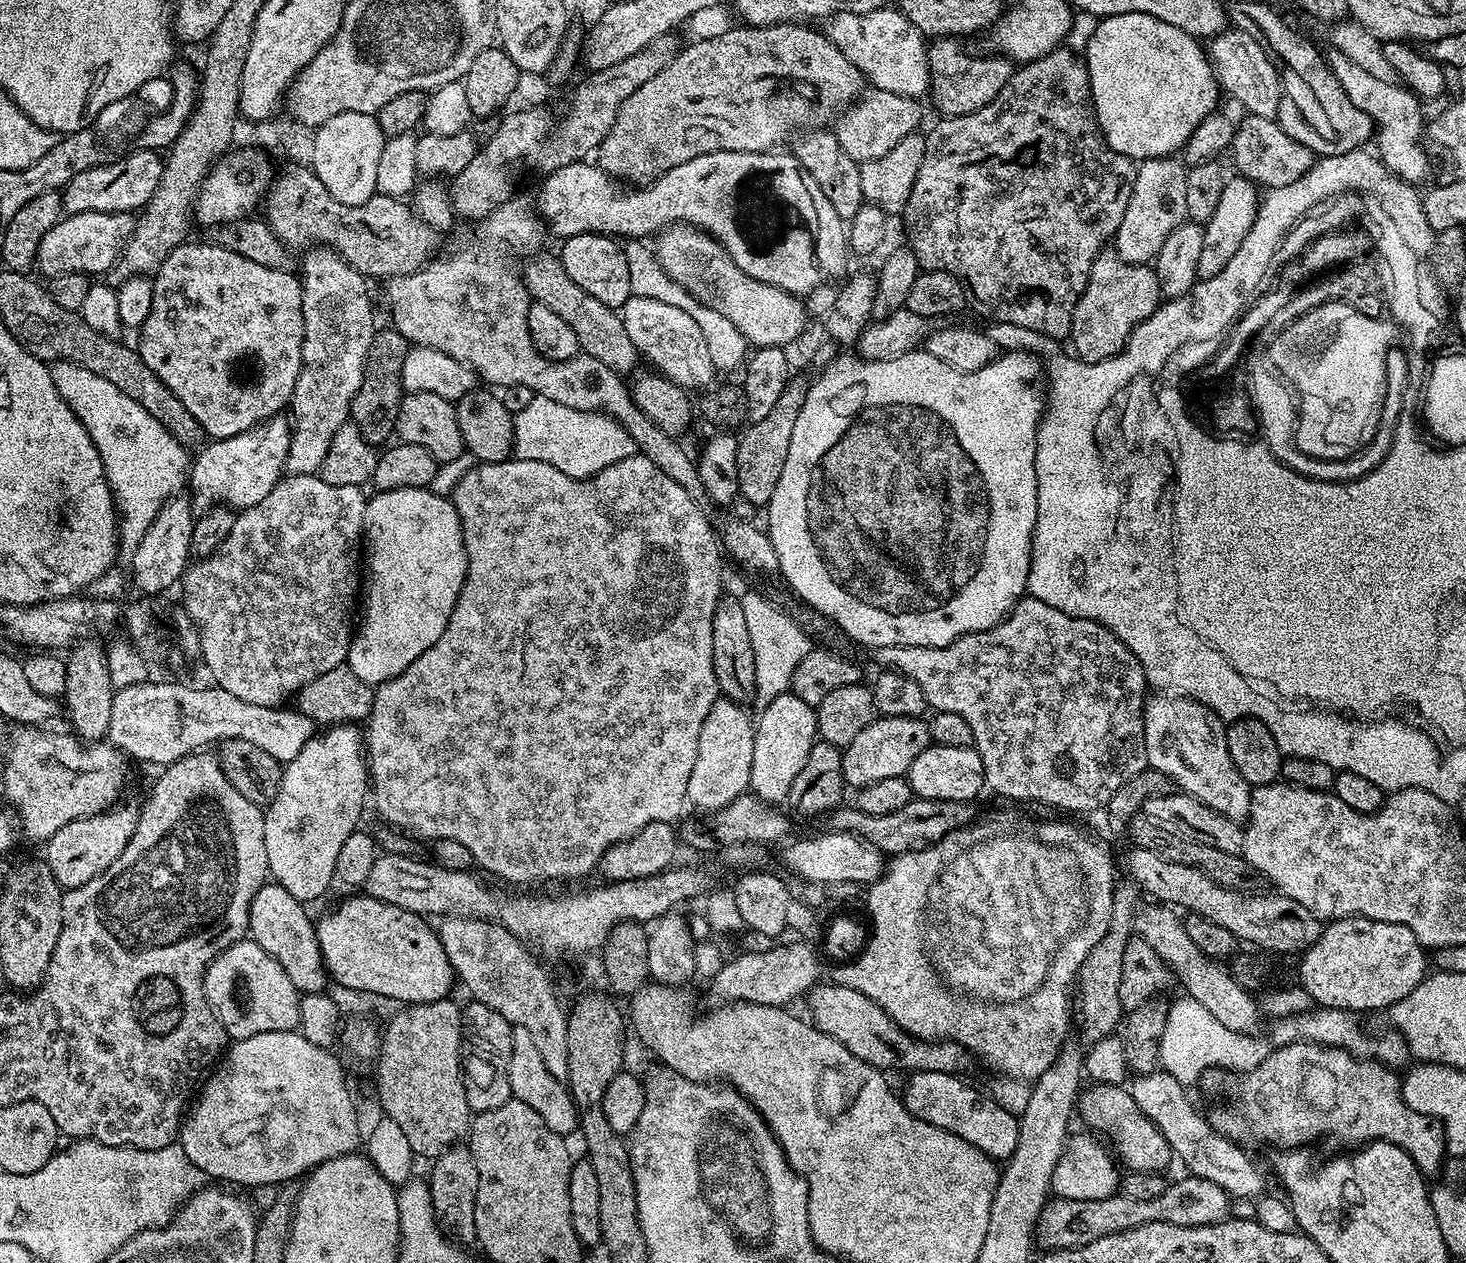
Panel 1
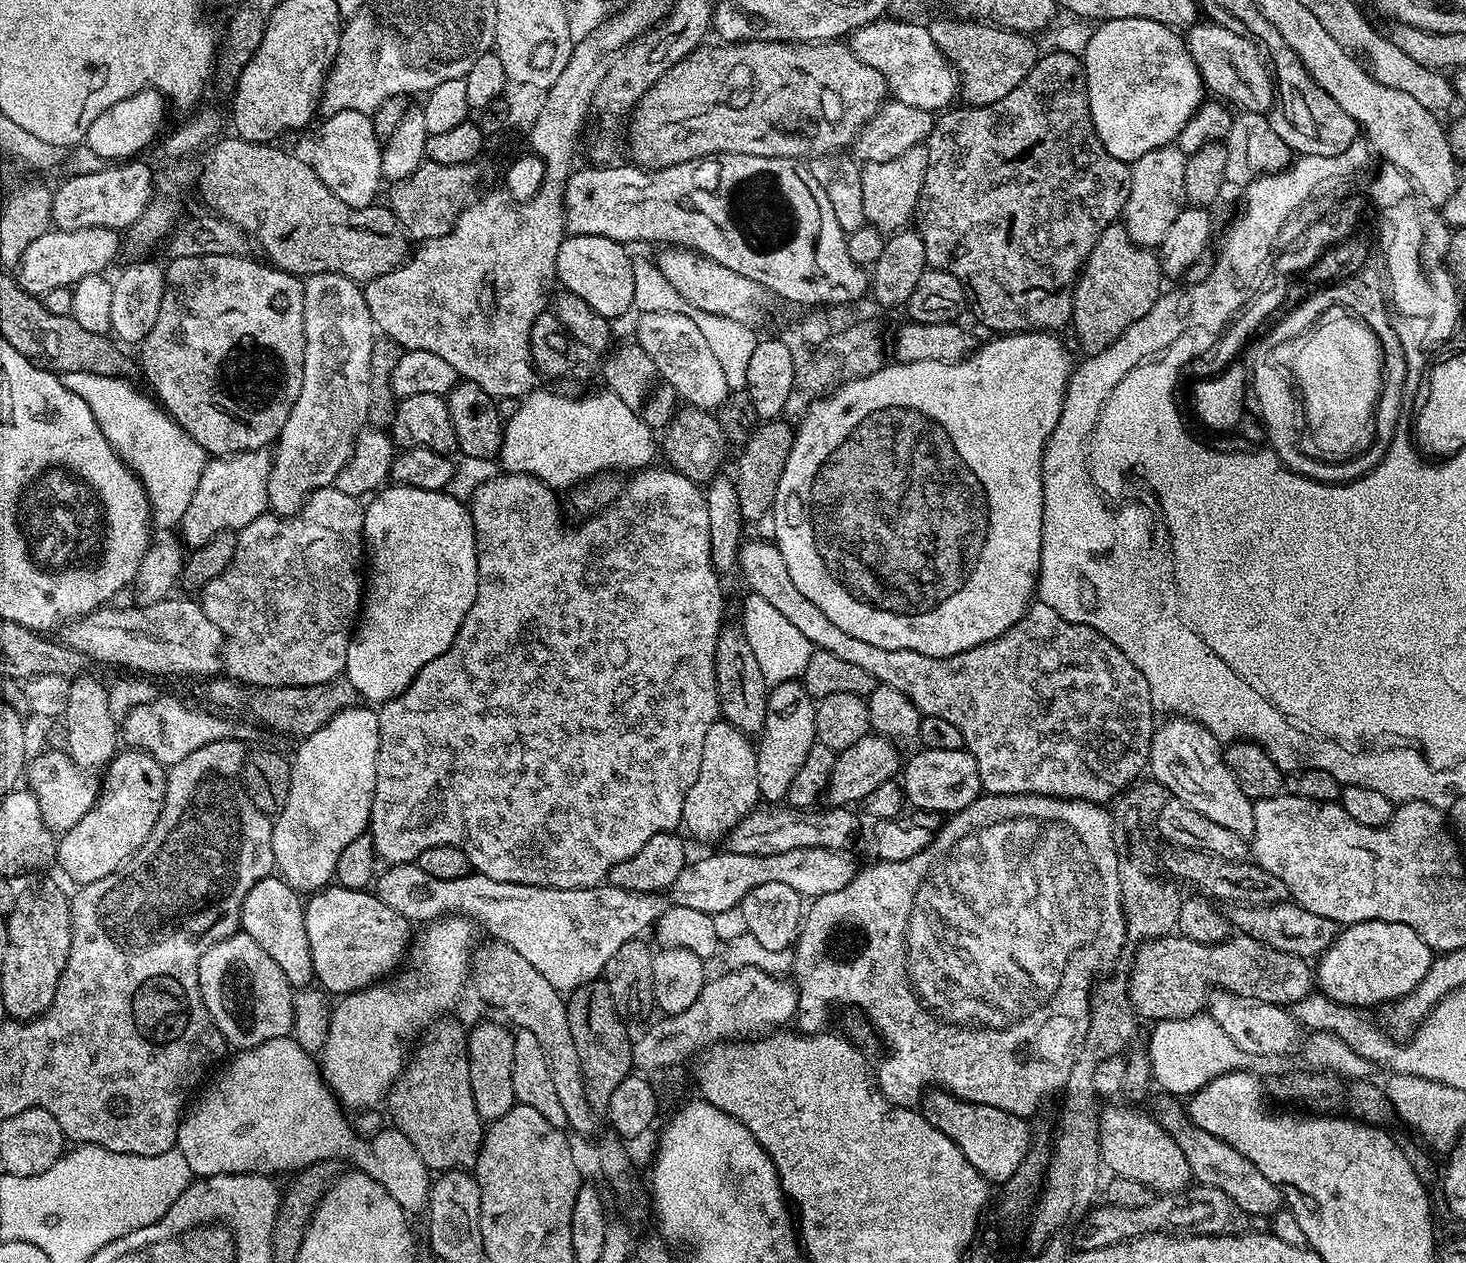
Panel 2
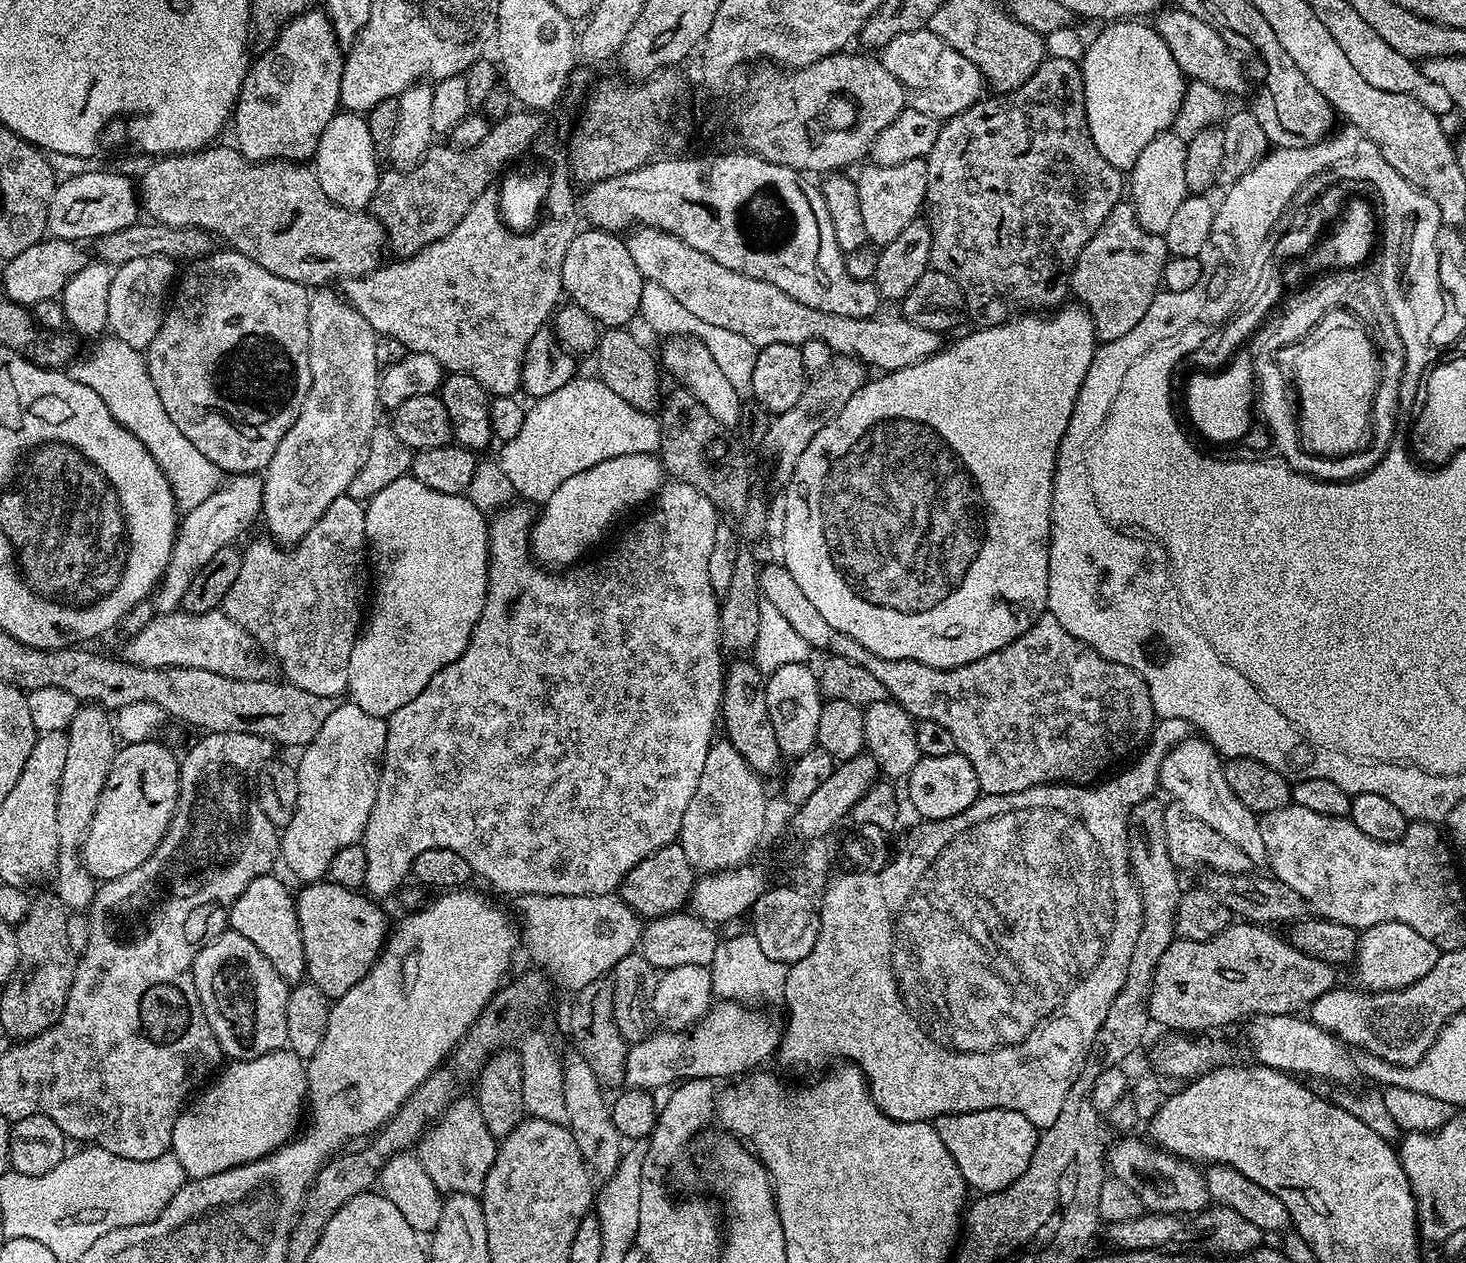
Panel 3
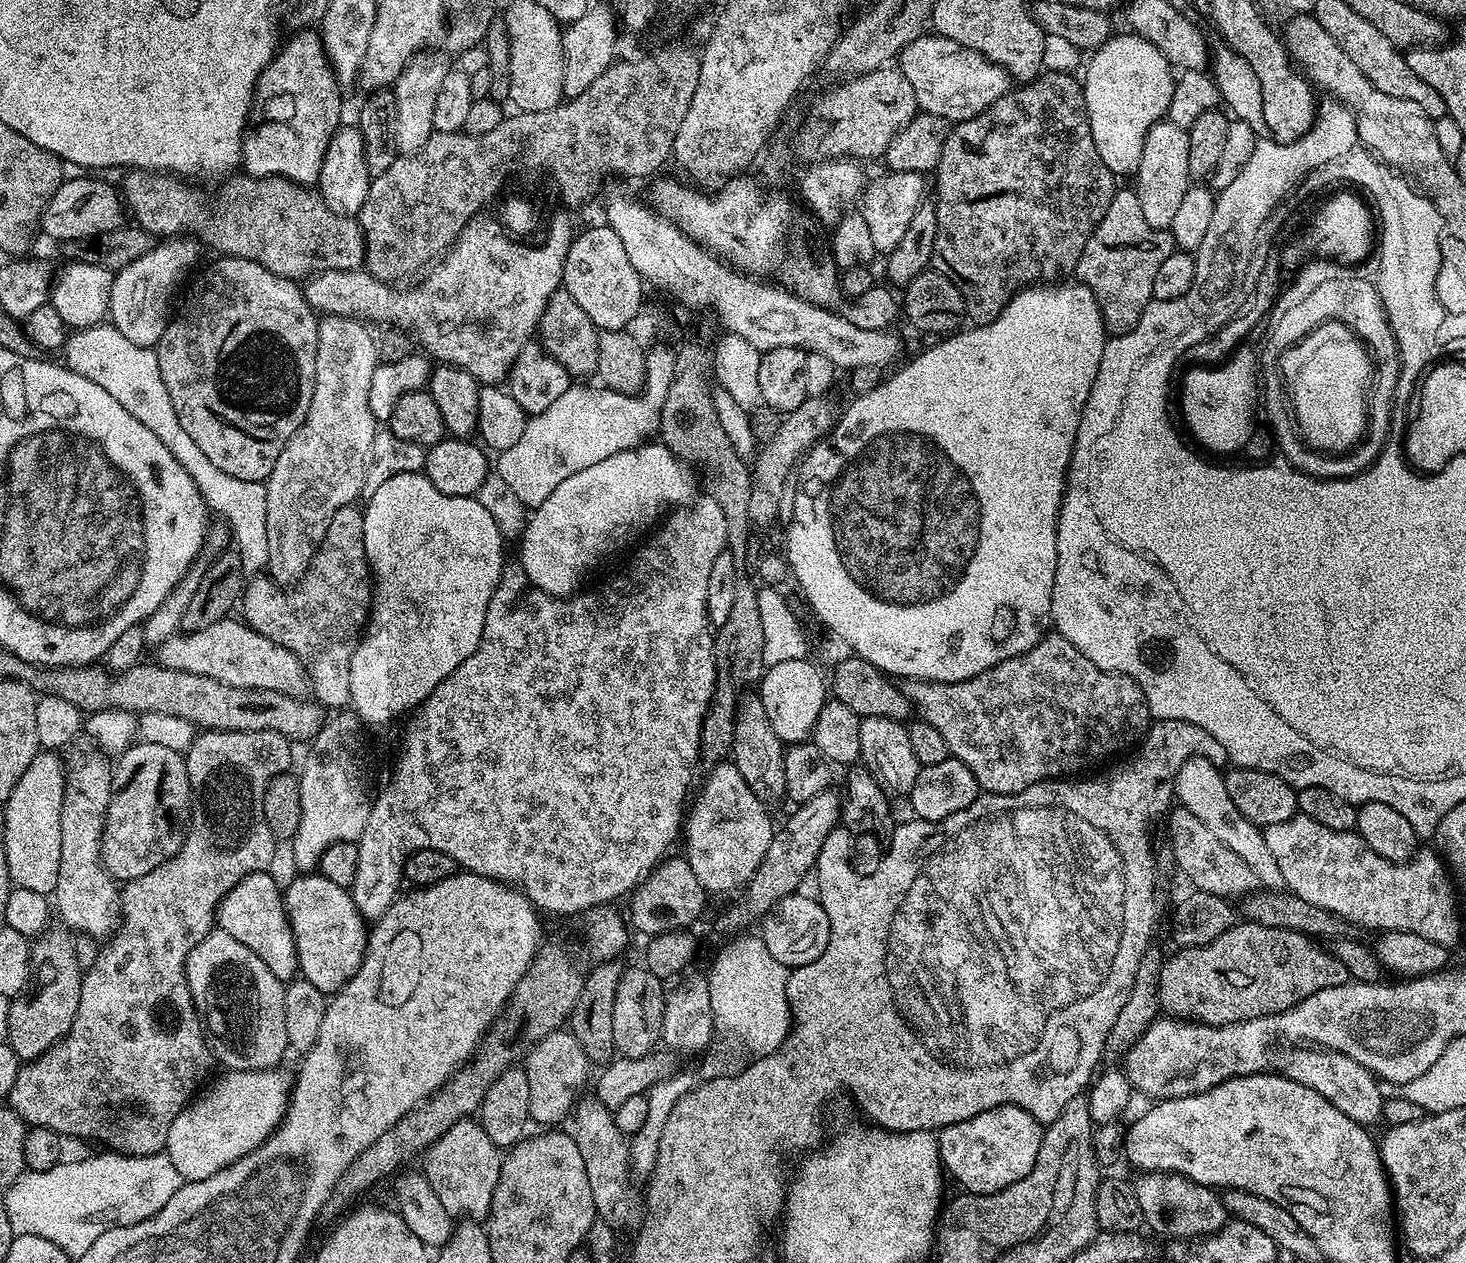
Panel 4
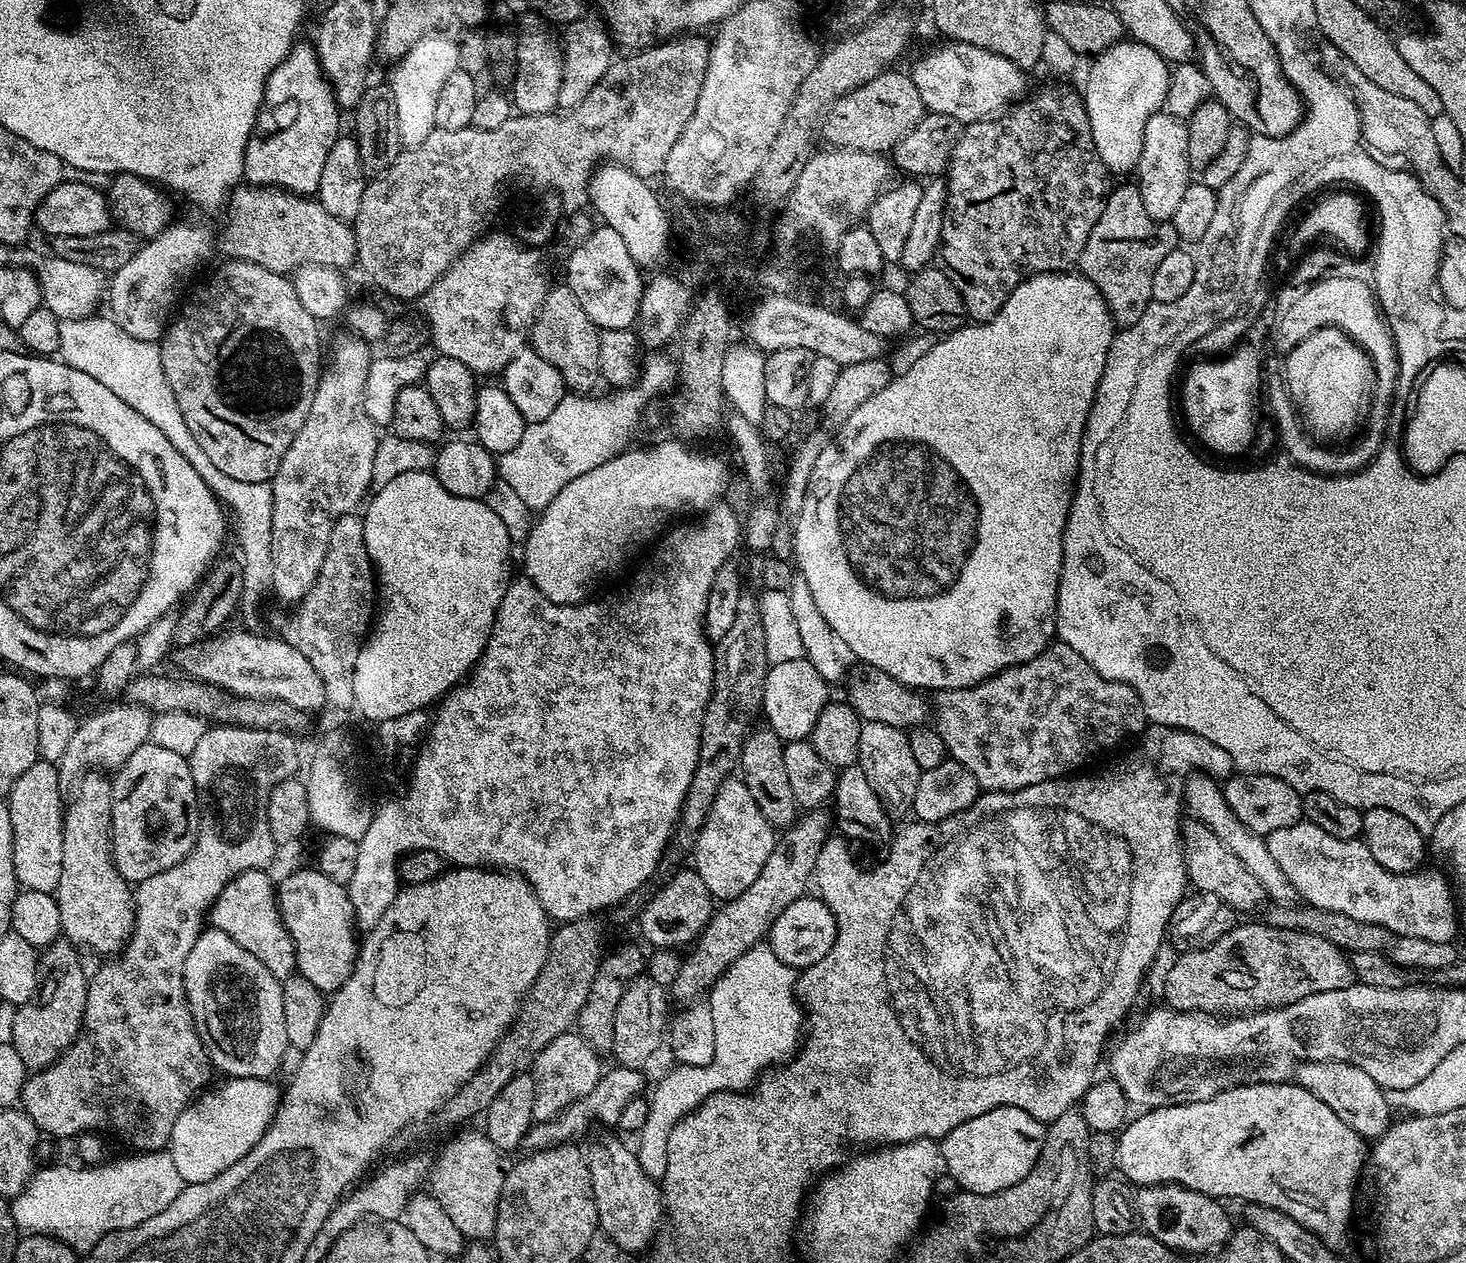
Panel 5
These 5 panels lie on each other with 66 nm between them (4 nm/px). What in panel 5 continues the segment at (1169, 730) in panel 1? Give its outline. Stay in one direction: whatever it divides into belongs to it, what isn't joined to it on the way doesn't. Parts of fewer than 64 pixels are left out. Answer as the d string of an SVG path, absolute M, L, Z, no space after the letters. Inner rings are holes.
M1189 775L1184 782L1182 804L1191 819L1201 820L1215 834L1218 842L1222 842L1222 846L1226 846L1226 850L1230 850L1230 854L1234 854L1234 858L1238 858L1238 862L1242 862L1242 866L1246 866L1246 870L1250 870L1250 874L1254 874L1254 878L1258 878L1258 882L1262 882L1264 895L1271 903L1294 904L1300 900L1298 890L1290 882L1290 878L1286 878L1286 874L1282 874L1278 862L1274 862L1274 857L1271 856L1268 849L1267 839L1246 830L1246 826L1242 826L1242 822L1238 822L1234 810L1230 810L1230 802L1226 802L1223 787L1211 776Z

